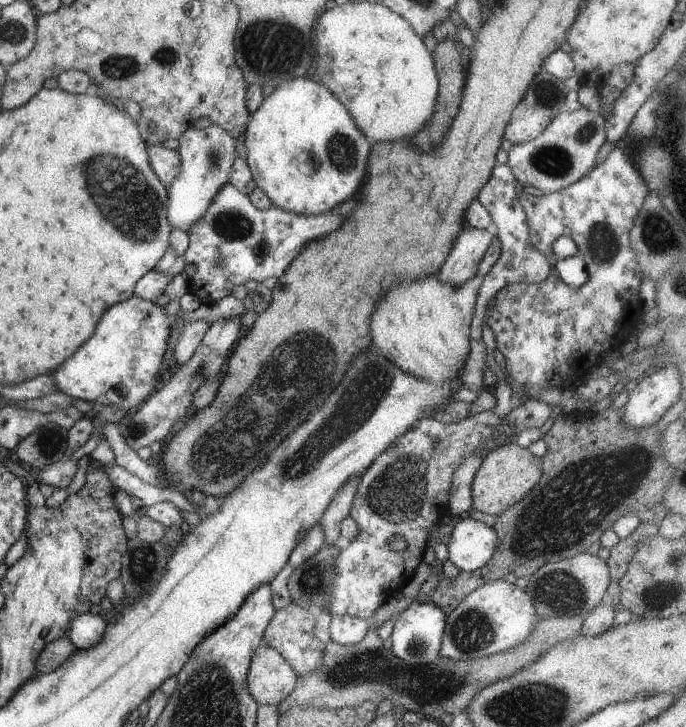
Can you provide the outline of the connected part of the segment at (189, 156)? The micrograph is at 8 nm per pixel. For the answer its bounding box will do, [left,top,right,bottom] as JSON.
[167,124,236,231]

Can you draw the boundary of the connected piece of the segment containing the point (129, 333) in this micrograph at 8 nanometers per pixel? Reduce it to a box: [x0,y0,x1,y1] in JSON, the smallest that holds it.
[49,295,172,411]

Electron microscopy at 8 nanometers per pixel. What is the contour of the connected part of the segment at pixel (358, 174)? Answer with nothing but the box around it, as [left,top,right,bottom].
[244,78,369,216]

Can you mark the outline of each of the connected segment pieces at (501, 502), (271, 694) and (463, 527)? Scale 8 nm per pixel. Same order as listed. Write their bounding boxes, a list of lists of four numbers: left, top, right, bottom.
[[468,442,541,516],[247,644,297,705],[447,515,497,571]]

